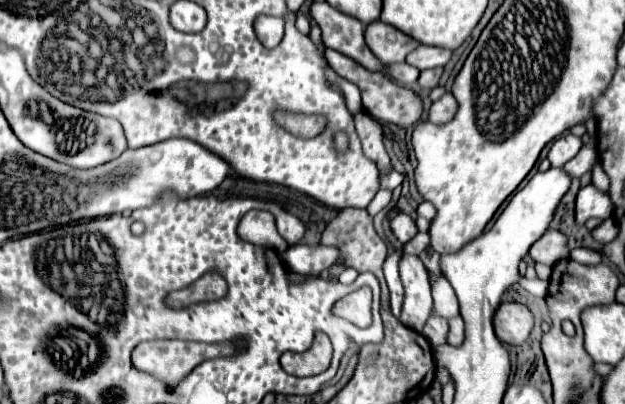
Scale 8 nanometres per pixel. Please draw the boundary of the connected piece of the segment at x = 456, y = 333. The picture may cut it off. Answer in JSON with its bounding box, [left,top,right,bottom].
[449,316,465,346]

